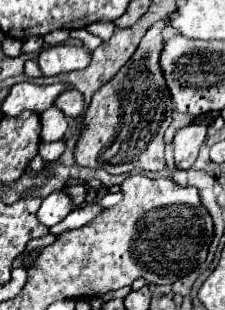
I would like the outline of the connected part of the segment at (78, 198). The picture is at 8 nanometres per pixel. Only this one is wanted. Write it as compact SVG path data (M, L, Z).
M67 185L63 189L71 195L73 203L81 205L85 203L85 197L87 197L87 190L83 185Z

